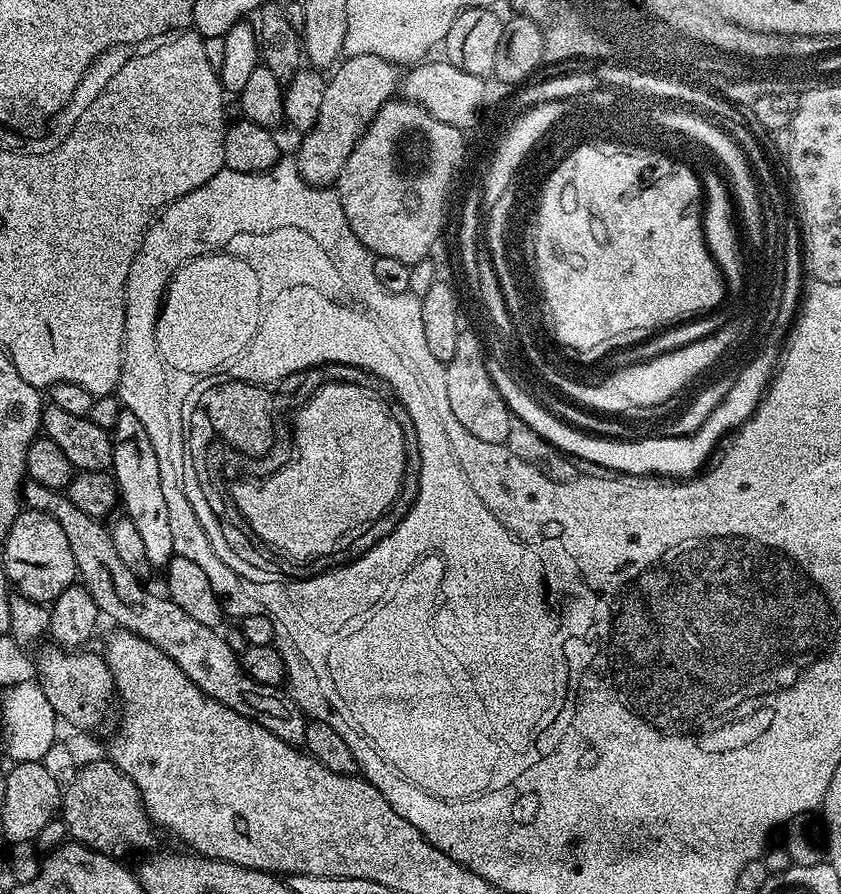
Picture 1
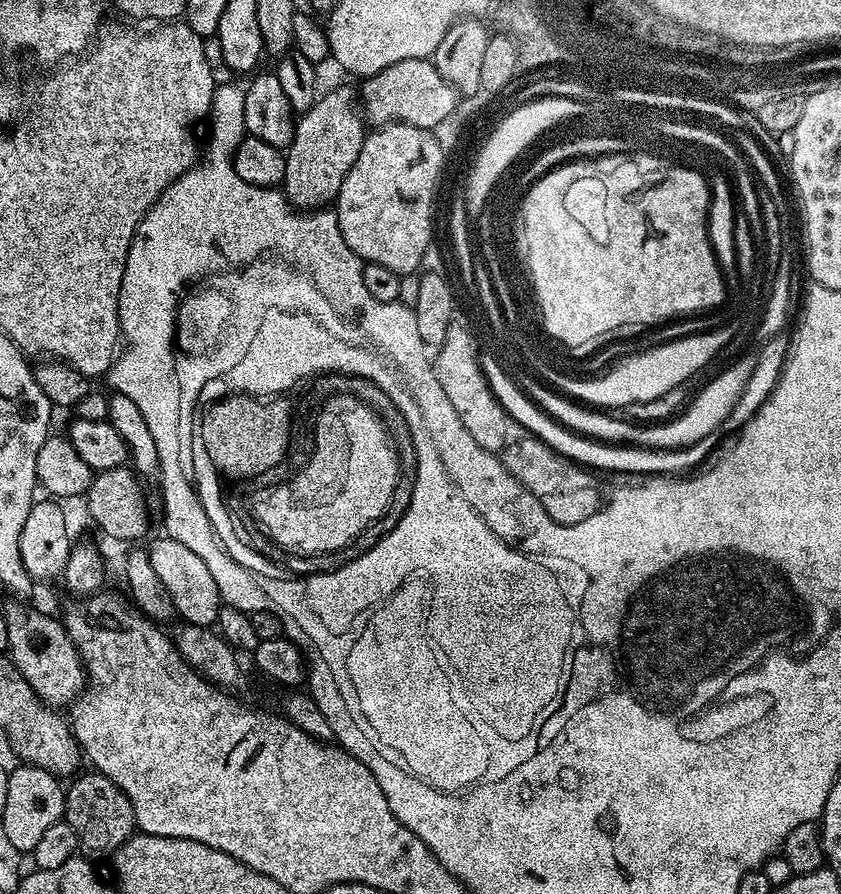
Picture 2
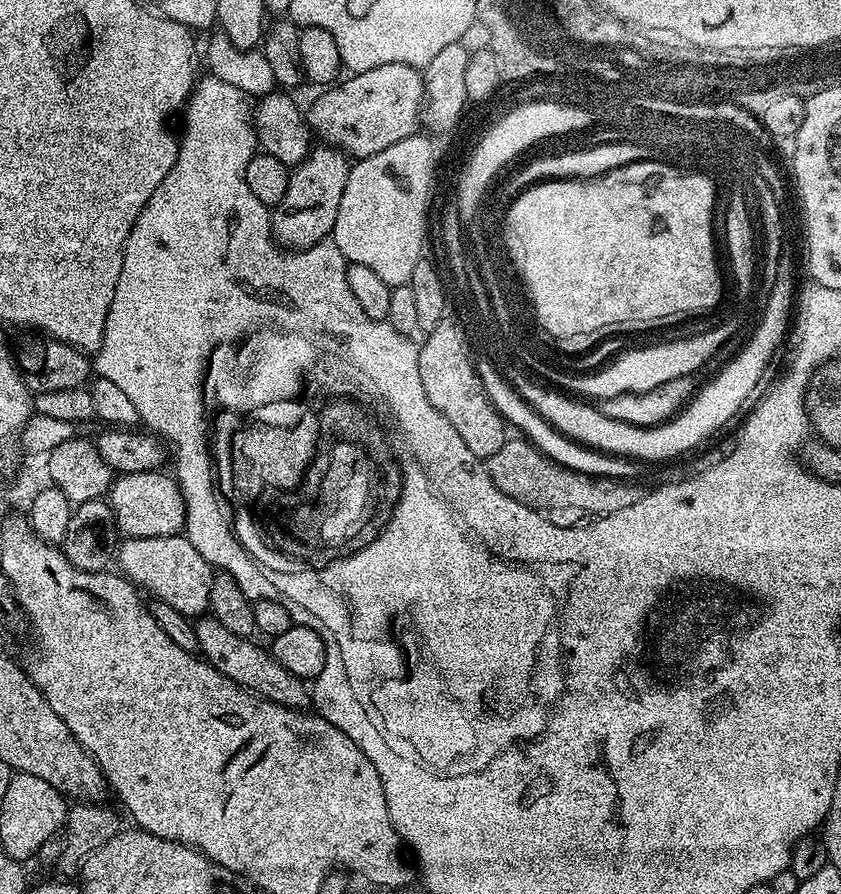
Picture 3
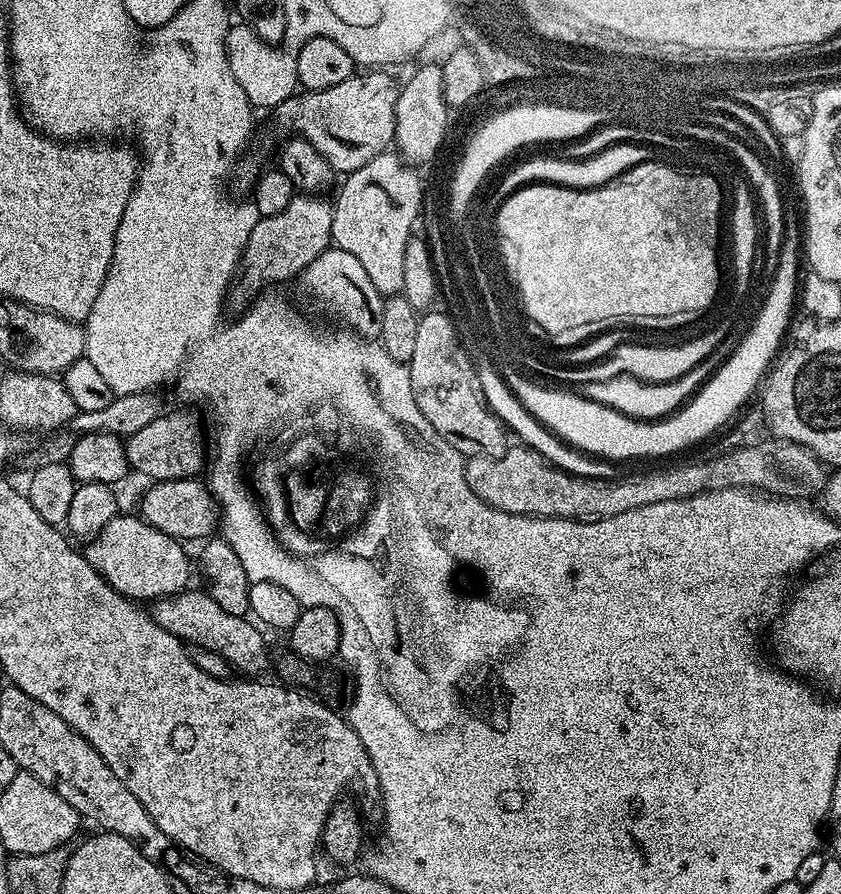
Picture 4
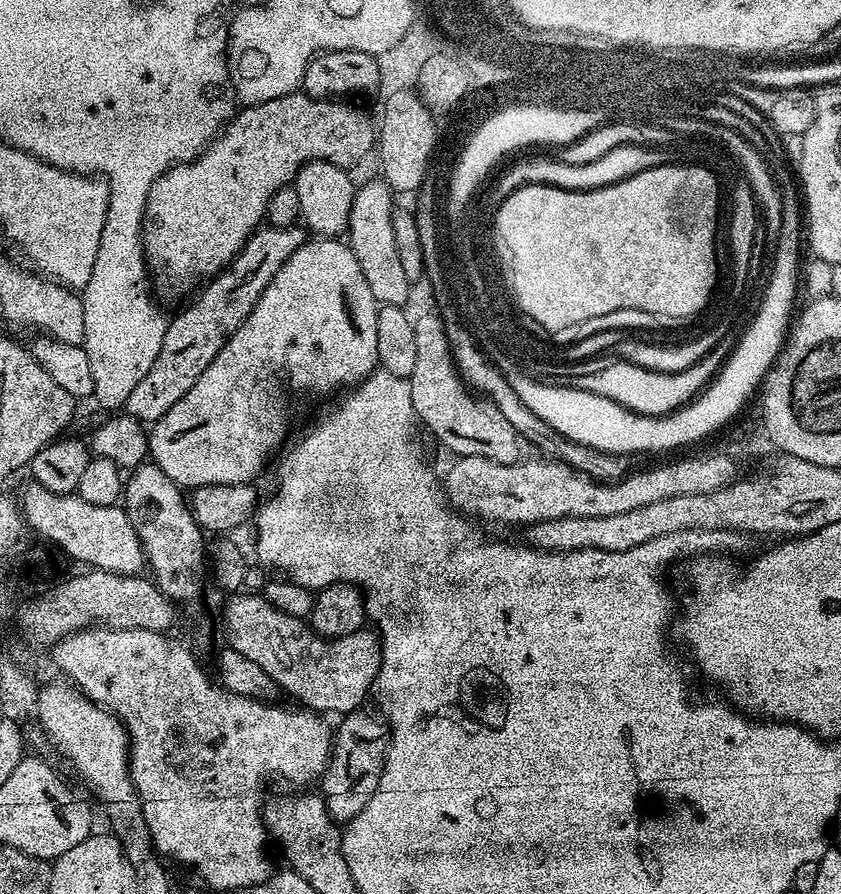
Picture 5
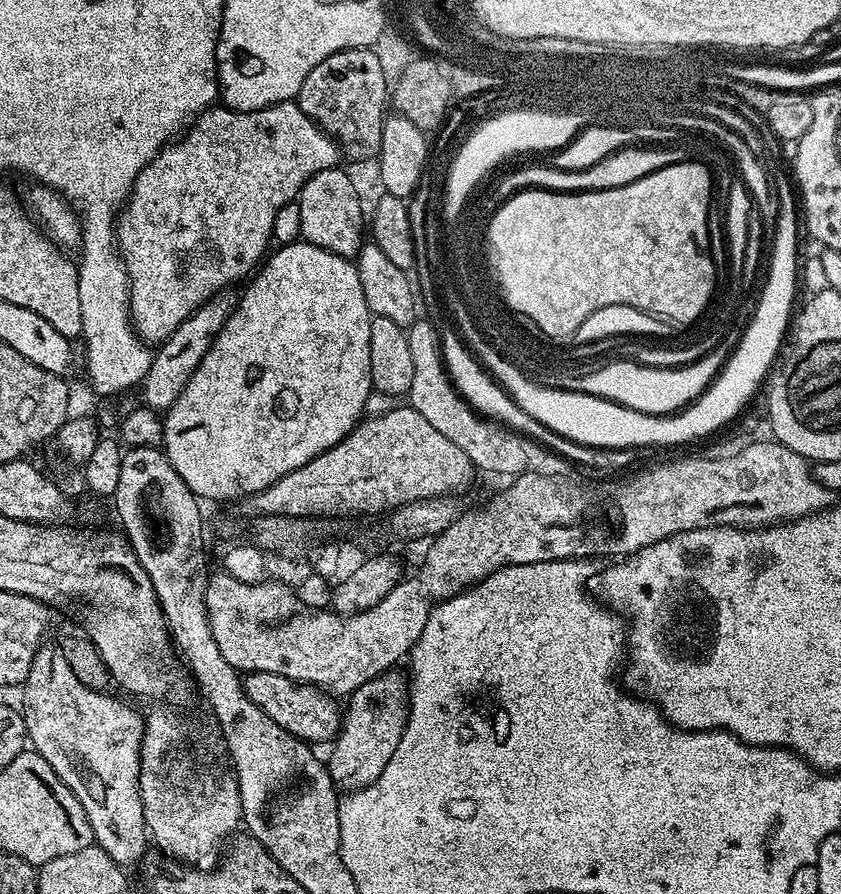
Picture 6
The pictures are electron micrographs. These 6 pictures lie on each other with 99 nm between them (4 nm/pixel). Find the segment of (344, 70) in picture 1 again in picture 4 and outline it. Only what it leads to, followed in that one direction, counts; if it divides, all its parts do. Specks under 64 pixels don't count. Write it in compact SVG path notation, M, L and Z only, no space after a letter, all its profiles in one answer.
M296 194L286 210L273 217L261 216L260 221L250 230L250 238L240 257L238 275L230 288L230 297L240 306L247 305L265 291L267 284L280 284L301 275L318 254L332 244L333 201L320 200L316 194Z

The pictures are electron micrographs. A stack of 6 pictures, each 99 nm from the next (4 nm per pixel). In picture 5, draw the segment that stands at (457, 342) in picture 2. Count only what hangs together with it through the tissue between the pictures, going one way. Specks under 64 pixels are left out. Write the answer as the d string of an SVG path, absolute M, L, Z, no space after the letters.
M435 311L424 312L413 319L414 347L417 359L408 380L412 410L423 423L457 457L477 456L490 458L490 462L518 464L522 459L522 439L498 406L485 395L479 395L465 383L452 358L446 326Z

